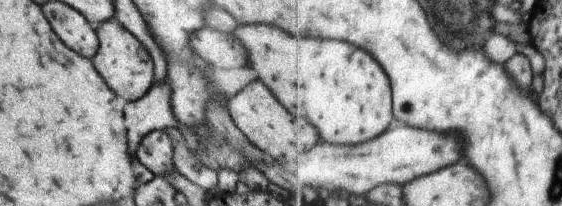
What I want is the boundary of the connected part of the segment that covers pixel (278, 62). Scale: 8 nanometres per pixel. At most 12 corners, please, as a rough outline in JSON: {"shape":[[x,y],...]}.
{"shape":[[238,26],[248,67],[323,141],[396,118],[390,76],[340,40]]}

